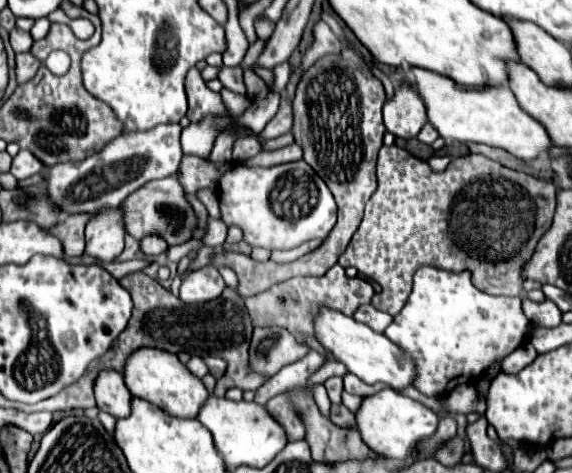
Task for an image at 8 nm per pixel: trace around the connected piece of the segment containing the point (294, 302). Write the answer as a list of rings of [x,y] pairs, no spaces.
[[[341,265],[331,267],[331,271],[327,271],[321,277],[293,277],[287,279],[283,283],[277,283],[273,287],[269,287],[263,293],[257,293],[253,297],[245,299],[245,307],[251,315],[251,321],[255,327],[285,327],[289,329],[297,341],[303,343],[303,335],[313,337],[313,313],[321,307],[327,305],[331,309],[337,307],[337,311],[345,313],[345,315],[353,315],[357,311],[357,307],[371,303],[373,297],[373,285],[361,277],[347,277],[345,269]]]

